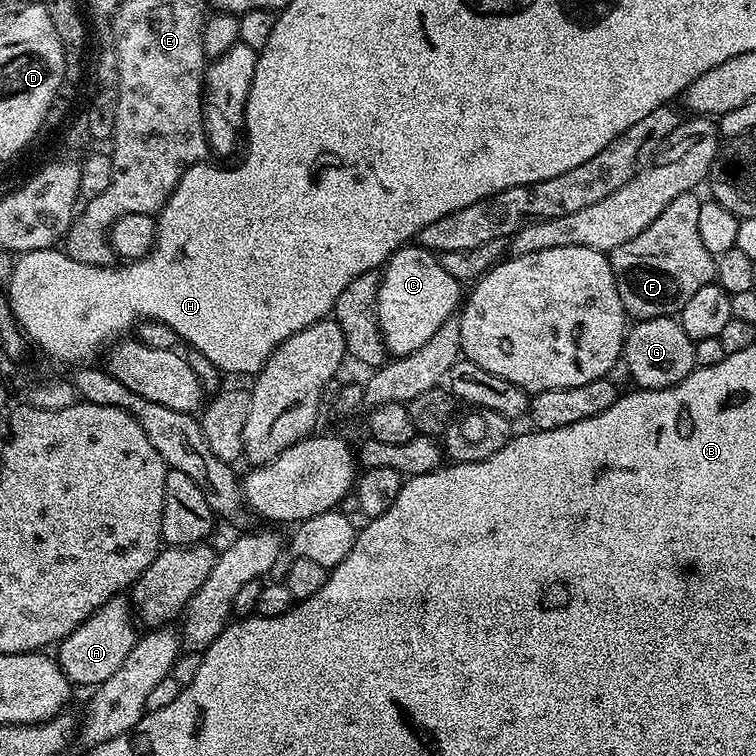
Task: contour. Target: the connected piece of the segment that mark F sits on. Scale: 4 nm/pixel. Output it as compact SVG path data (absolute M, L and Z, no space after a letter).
M695 191L682 194L638 234L638 238L630 238L630 242L622 242L610 253L612 261L612 273L614 282L618 286L618 298L622 298L622 306L629 317L636 320L649 320L659 316L676 316L694 298L702 286L713 283L716 279L716 257L706 250L706 245L702 243L702 238L698 234L698 210L700 209L701 197L696 197Z

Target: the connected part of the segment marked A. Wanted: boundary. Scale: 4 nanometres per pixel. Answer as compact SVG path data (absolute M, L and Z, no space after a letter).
M123 595L114 596L60 641L56 650L57 664L75 685L95 687L110 678L110 674L114 674L122 662L126 662L126 654L134 650L138 639L136 628L138 629L138 624L131 603Z

